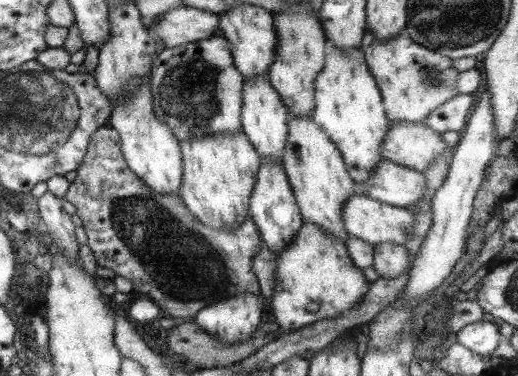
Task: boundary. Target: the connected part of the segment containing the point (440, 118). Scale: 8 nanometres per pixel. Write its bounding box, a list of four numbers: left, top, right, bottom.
[423,93,477,134]

